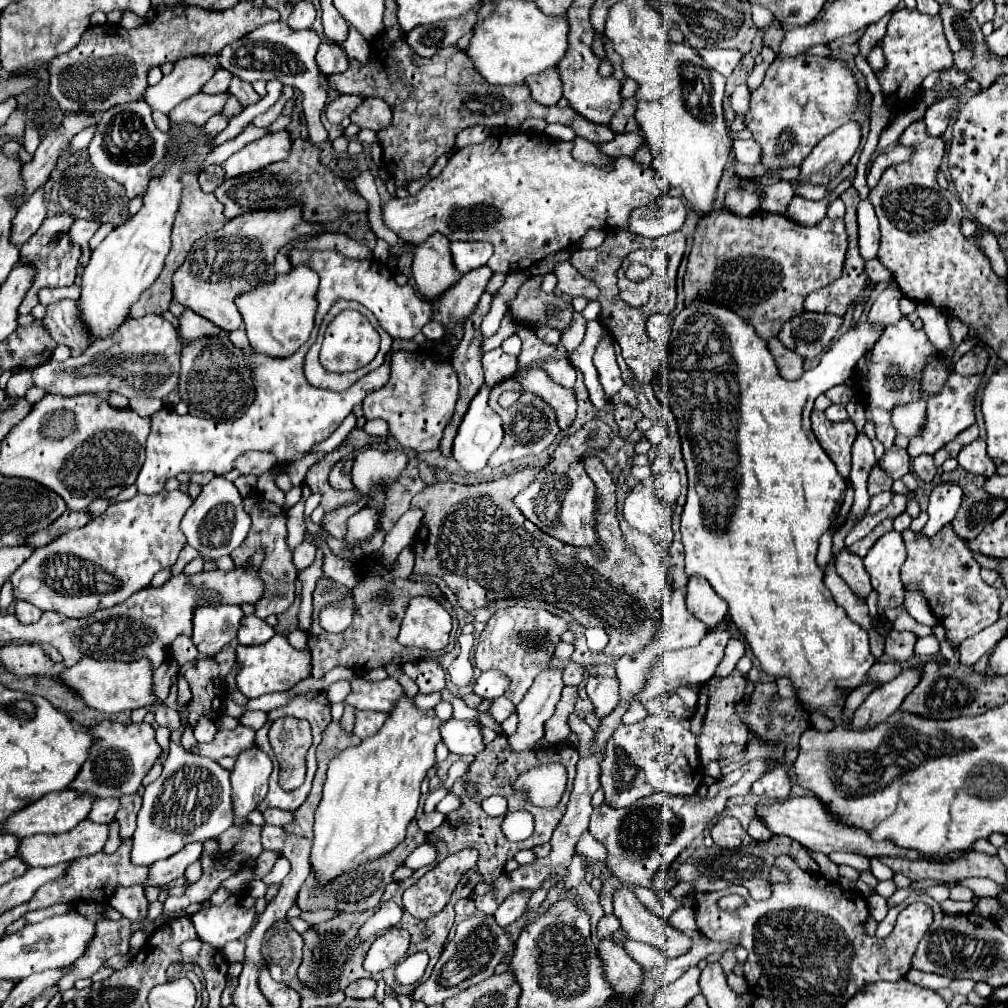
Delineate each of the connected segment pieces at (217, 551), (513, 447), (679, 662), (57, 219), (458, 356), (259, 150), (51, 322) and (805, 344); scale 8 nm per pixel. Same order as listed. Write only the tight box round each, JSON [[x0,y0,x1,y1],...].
[[182,476,250,558],[488,378,560,468],[638,624,731,702],[22,214,80,290],[440,292,492,456],[222,130,290,178],[42,300,90,356],[778,312,842,358]]

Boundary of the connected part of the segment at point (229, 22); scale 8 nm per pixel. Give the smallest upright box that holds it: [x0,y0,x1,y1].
[50,2,278,114]

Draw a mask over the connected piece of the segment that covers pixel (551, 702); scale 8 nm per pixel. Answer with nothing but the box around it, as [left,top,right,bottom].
[508,668,562,752]

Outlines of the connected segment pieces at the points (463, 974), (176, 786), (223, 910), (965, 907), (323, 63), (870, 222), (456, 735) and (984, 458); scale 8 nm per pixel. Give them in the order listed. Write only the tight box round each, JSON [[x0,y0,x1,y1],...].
[[412,912,514,1006],[132,740,234,866],[192,892,256,950],[942,900,974,914],[316,40,348,74],[858,200,878,260],[440,718,484,756],[958,440,996,476]]

